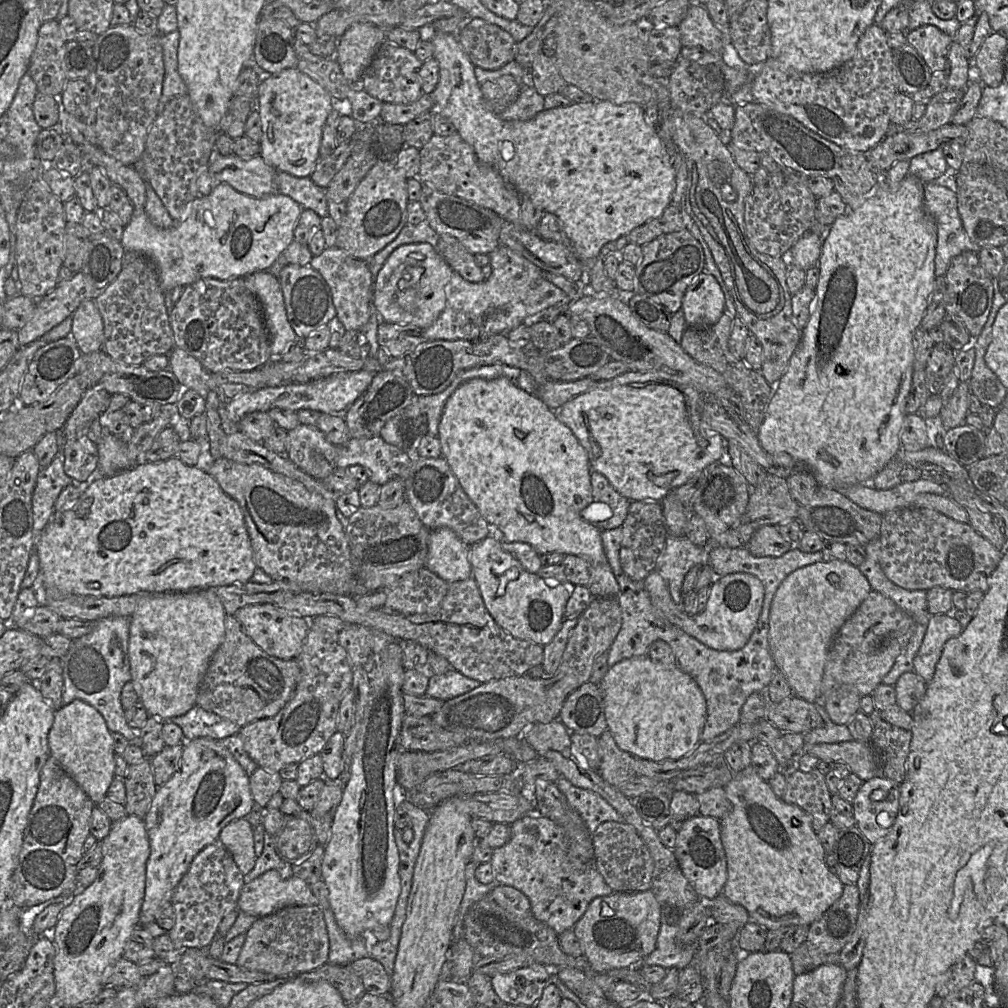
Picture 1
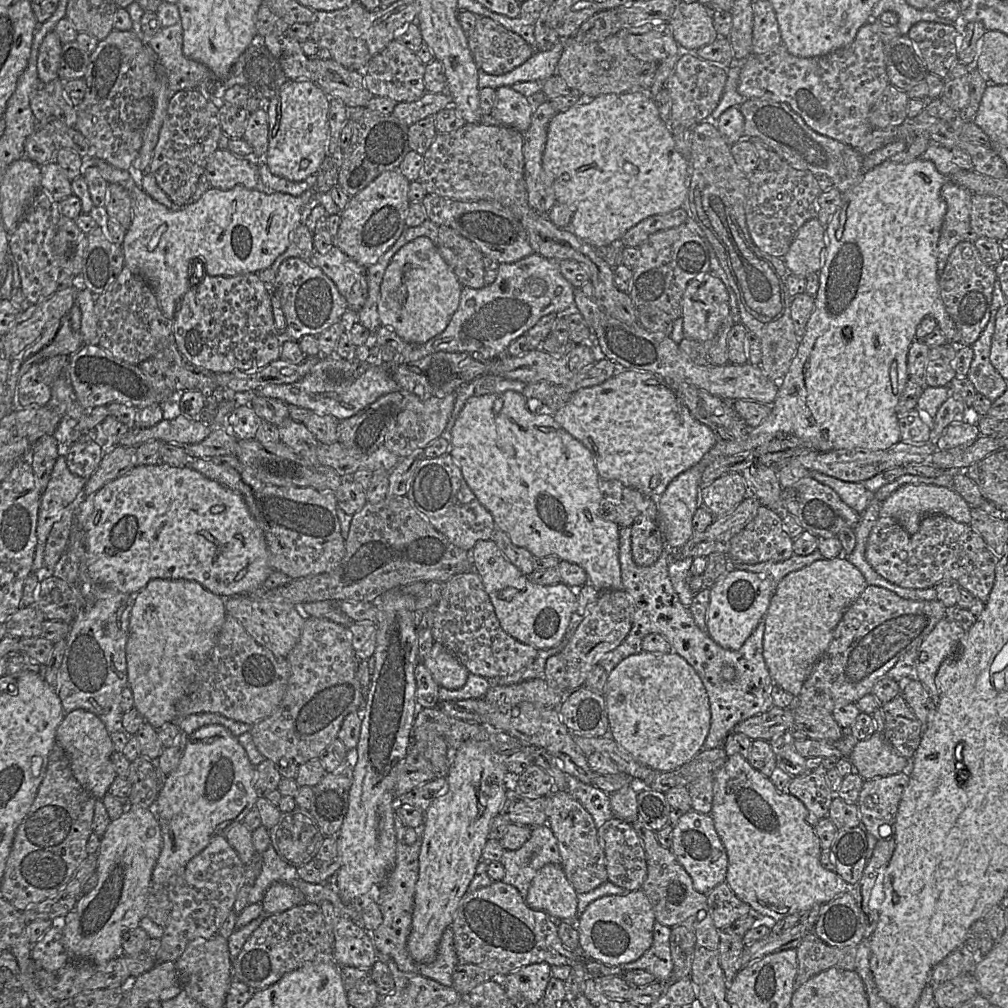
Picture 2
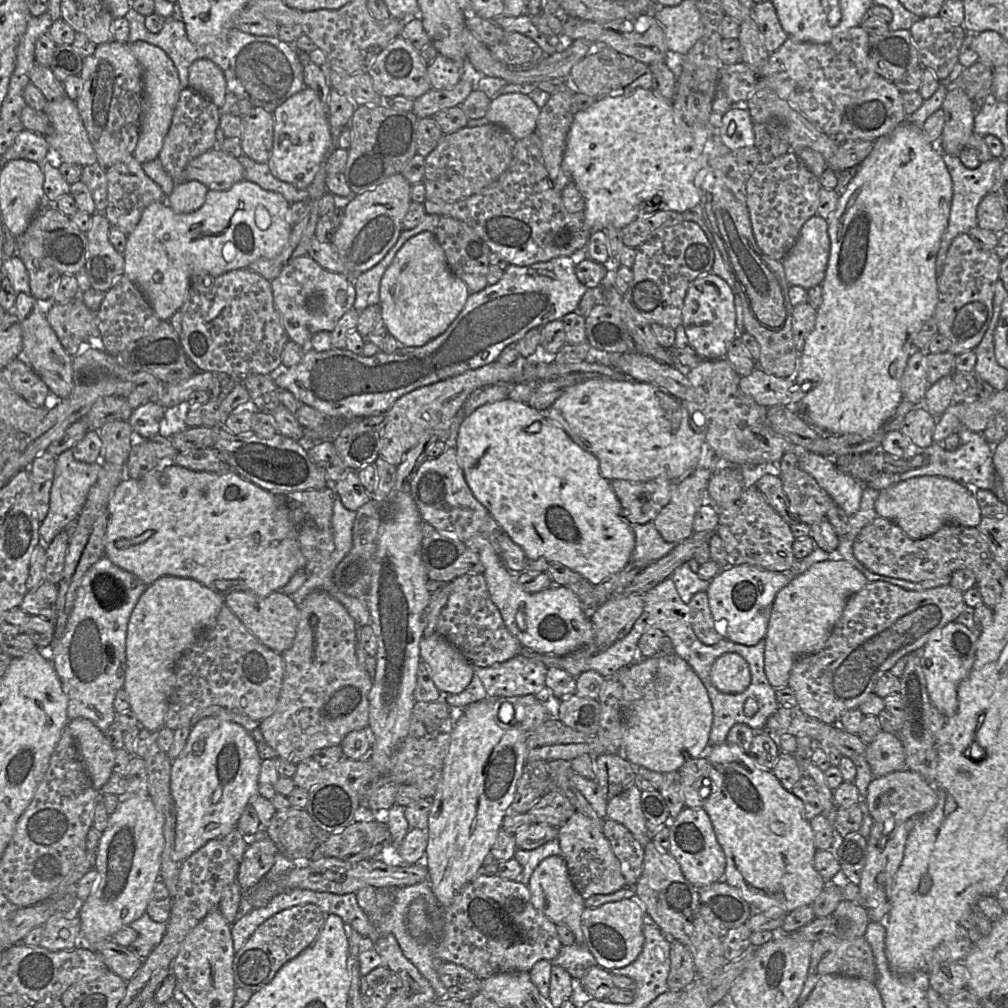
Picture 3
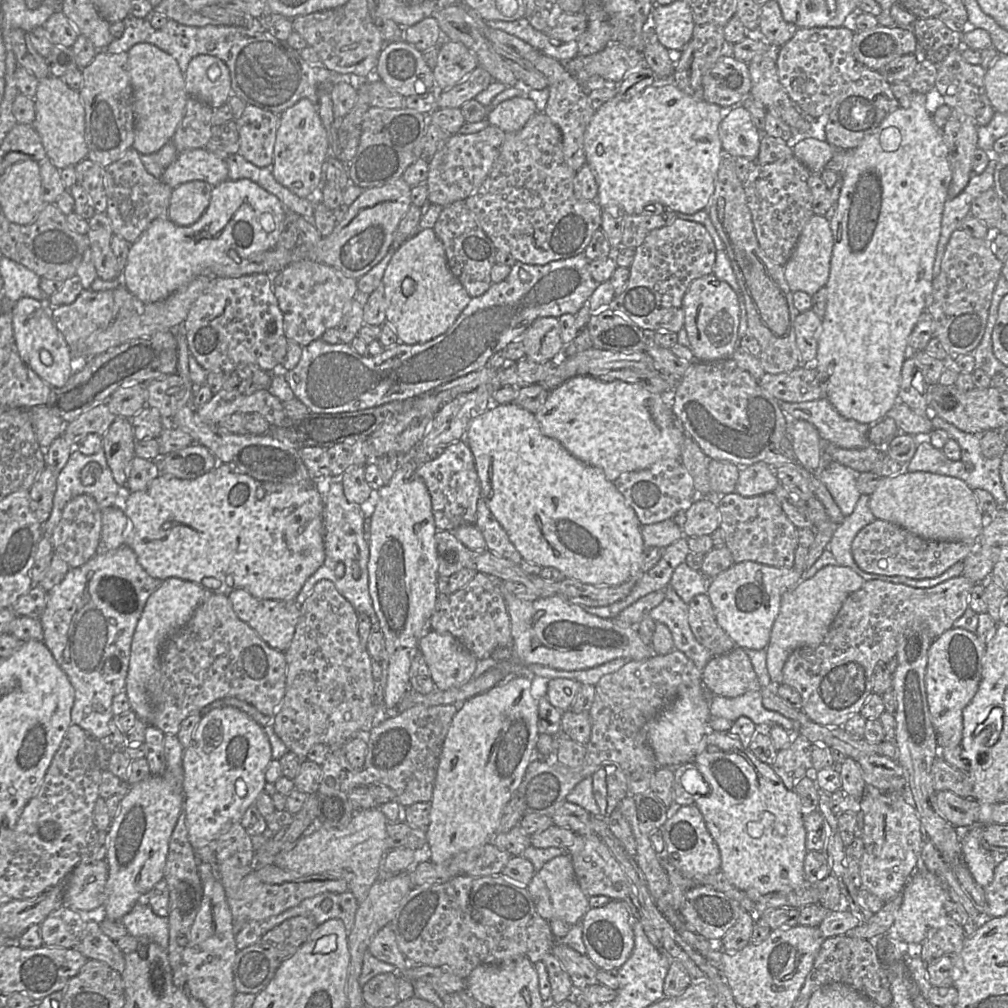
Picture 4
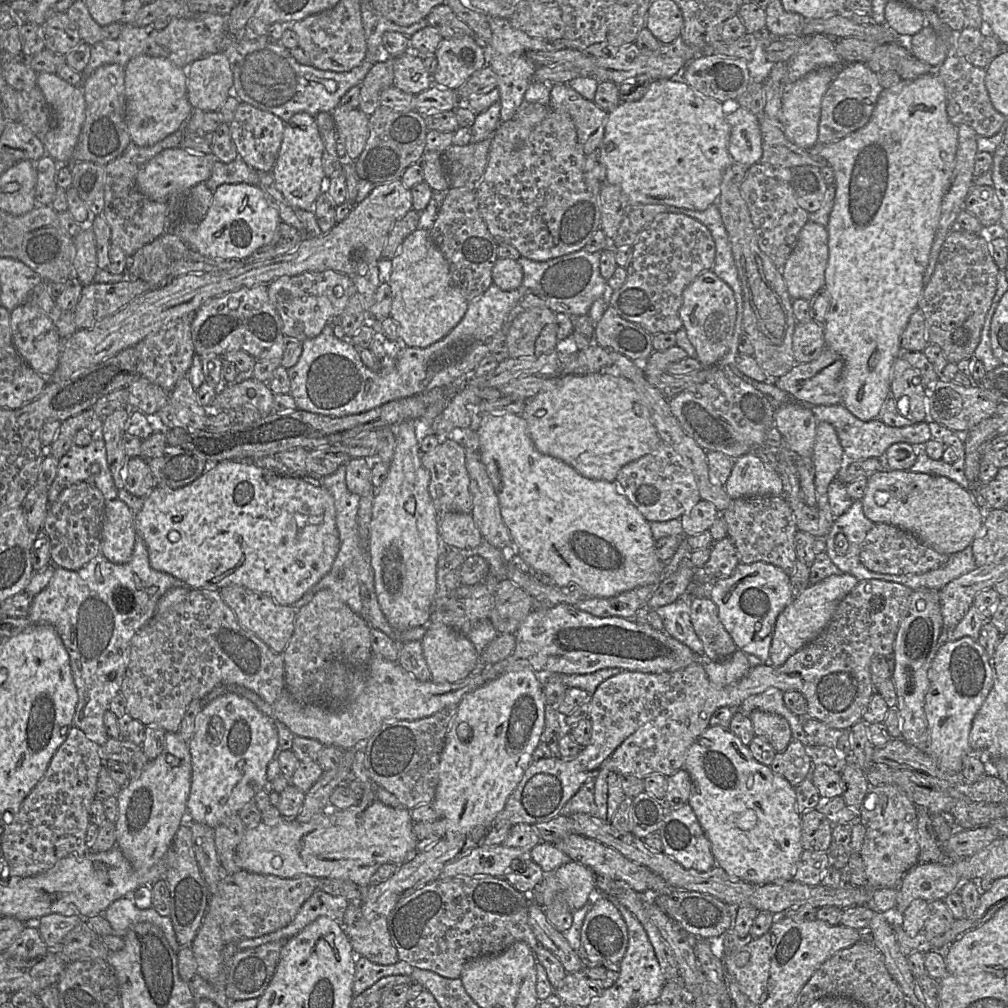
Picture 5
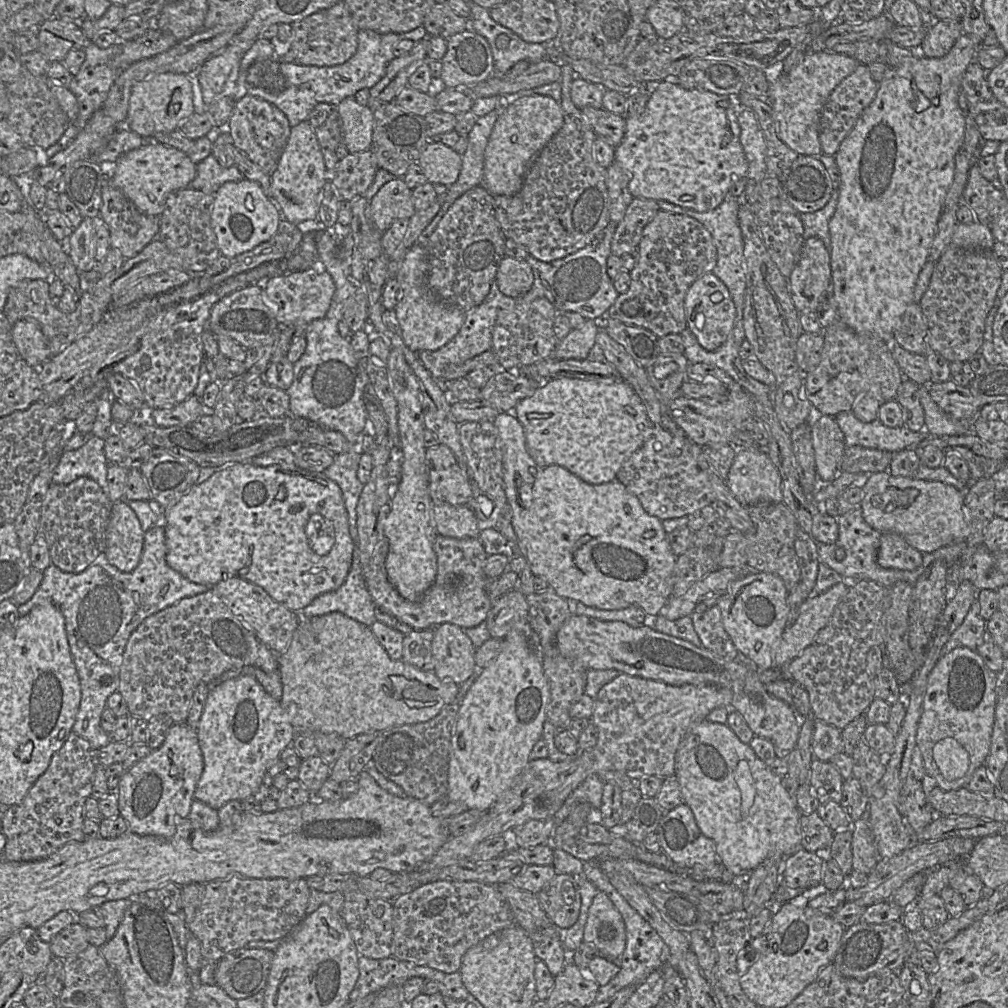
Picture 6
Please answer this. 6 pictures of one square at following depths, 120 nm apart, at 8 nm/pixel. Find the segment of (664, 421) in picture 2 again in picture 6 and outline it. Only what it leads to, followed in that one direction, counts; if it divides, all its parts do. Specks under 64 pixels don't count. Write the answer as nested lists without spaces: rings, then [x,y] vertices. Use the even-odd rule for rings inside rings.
[[[615,379],[544,380],[534,394],[521,400],[512,412],[523,426],[527,451],[539,466],[562,466],[593,485],[616,479],[622,464],[641,447],[645,428],[654,425],[635,390],[628,383]]]

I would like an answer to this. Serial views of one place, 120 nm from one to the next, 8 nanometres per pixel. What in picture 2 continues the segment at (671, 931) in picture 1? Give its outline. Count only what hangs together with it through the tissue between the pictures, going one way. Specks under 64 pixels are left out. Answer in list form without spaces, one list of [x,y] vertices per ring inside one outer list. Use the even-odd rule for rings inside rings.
[[[656,921],[653,927],[653,942],[639,959],[631,963],[619,965],[623,970],[645,970],[651,973],[656,981],[670,983],[672,981],[673,962],[670,953],[671,928]]]

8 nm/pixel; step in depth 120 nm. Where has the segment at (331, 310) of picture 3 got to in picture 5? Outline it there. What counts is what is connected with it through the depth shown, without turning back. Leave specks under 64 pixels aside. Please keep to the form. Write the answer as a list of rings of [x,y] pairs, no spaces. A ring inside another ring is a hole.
[[[332,269],[281,276],[268,284],[268,295],[281,318],[283,335],[301,342],[318,336],[329,323],[338,321],[339,324],[339,317],[344,312],[349,299],[356,292],[357,288],[352,277]]]

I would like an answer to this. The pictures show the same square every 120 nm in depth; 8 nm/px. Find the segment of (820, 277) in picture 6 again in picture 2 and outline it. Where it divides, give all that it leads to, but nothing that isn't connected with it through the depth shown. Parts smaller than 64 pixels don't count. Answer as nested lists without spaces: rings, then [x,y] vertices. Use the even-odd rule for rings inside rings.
[[[817,218],[806,221],[796,232],[789,250],[783,257],[789,273],[806,278],[819,273],[826,248],[825,227]]]

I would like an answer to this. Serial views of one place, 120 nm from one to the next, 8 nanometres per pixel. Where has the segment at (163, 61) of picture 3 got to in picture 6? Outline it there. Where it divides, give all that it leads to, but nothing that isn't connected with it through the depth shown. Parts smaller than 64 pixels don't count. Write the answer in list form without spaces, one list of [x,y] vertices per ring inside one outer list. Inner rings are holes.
[[[161,73],[134,85],[129,99],[127,127],[142,137],[178,129],[194,111],[192,77],[182,73]]]

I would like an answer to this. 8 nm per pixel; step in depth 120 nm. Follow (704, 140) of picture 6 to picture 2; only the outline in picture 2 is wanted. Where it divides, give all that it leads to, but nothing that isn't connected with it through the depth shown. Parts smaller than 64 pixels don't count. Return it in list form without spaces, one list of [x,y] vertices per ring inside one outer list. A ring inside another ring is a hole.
[[[635,90],[625,93],[611,93],[597,96],[589,103],[578,103],[565,111],[558,112],[550,121],[547,140],[542,156],[542,166],[551,181],[556,202],[566,205],[571,211],[569,229],[581,240],[593,247],[607,246],[618,241],[633,226],[655,214],[671,212],[683,204],[690,184],[690,165],[677,150],[674,137],[667,125],[660,118],[655,100],[646,91]]]

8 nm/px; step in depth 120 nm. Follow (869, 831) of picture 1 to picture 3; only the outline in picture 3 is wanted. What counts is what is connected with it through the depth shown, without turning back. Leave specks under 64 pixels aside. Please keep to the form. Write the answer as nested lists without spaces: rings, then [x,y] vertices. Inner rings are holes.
[[[904,768],[885,776],[875,777],[868,786],[862,804],[873,821],[884,824],[884,821],[889,819],[894,820],[895,824],[901,824],[912,817],[927,814],[938,801],[939,792],[933,783],[926,781],[919,773]]]

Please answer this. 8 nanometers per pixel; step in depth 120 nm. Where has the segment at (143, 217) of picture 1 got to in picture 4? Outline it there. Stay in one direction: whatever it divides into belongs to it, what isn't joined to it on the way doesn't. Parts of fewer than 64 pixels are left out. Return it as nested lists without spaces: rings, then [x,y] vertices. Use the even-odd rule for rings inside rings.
[[[49,75],[38,80],[34,97],[36,116],[32,125],[42,140],[47,158],[57,169],[75,166],[88,155],[85,139],[85,110],[80,93],[71,89],[60,77]],[[249,179],[226,180],[212,188],[209,206],[197,222],[178,226],[169,218],[153,220],[137,241],[129,248],[122,271],[126,288],[144,304],[157,302],[184,287],[213,265],[240,262],[252,255],[276,247],[283,229],[286,209],[281,201]]]

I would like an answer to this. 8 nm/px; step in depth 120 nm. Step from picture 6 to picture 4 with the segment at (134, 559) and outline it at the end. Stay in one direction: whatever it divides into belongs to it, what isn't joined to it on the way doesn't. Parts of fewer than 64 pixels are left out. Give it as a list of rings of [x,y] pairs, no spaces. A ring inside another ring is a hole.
[[[116,506],[104,508],[101,512],[101,551],[115,550],[125,545],[130,530],[130,520],[124,511]]]

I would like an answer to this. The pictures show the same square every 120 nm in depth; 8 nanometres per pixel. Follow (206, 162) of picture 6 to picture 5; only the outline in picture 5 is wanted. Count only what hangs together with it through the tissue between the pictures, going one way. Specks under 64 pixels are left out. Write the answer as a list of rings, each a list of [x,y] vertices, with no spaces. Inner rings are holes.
[[[240,157],[230,163],[224,163],[217,158],[213,158],[212,174],[205,184],[214,193],[220,185],[225,183],[259,185],[258,172]]]

